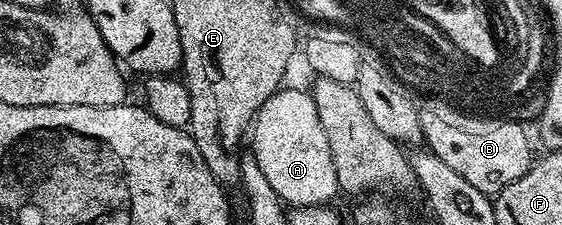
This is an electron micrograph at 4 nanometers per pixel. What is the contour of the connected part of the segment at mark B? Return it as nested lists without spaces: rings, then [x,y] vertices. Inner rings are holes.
[[[438,100],[418,104],[422,139],[425,147],[434,152],[440,162],[452,166],[452,170],[456,170],[464,182],[476,186],[476,190],[481,192],[496,194],[530,169],[530,140],[521,123],[512,120],[481,123],[463,119],[458,115],[457,108],[446,104]]]

